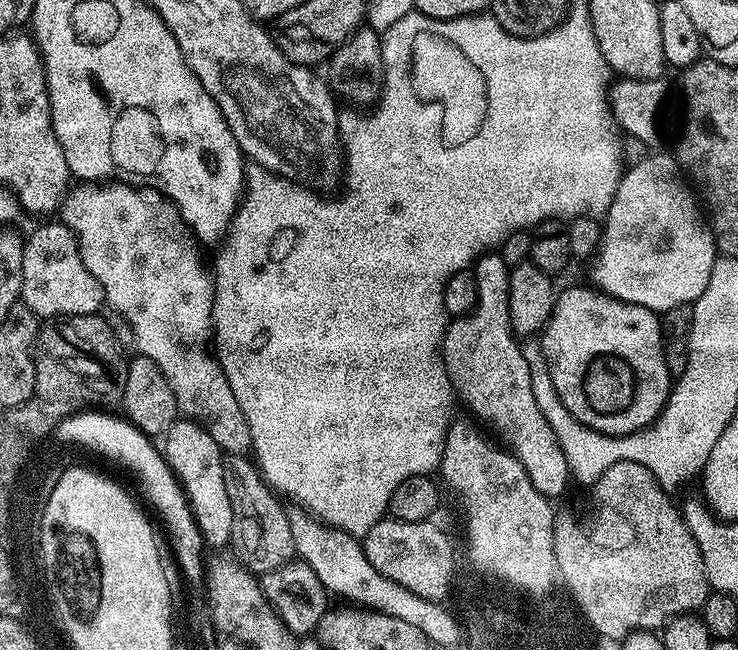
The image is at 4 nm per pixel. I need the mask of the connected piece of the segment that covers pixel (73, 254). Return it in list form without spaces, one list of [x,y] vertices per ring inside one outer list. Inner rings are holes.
[[[44,224],[26,236],[20,299],[35,316],[41,318],[94,316],[101,311],[100,307],[105,307],[102,286],[98,278],[94,278],[94,274],[86,268],[80,253],[80,243],[67,224]]]

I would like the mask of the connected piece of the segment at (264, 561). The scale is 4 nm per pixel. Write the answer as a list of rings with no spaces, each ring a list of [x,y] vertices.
[[[244,454],[229,455],[224,462],[224,481],[226,482],[226,494],[230,494],[230,506],[232,507],[234,527],[231,543],[236,544],[236,552],[240,555],[238,557],[239,563],[253,574],[274,572],[293,563],[296,556],[296,547],[294,546],[294,534],[290,534],[289,509],[280,505],[282,503],[281,497],[269,488],[255,463]]]

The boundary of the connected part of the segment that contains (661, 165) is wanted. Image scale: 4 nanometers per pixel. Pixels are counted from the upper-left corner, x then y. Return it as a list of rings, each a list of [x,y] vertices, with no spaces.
[[[649,154],[644,161],[629,167],[621,175],[608,215],[602,220],[598,249],[600,265],[592,272],[596,279],[595,287],[604,295],[646,306],[661,314],[671,307],[695,304],[702,290],[706,290],[706,282],[710,282],[710,274],[718,259],[716,239],[712,237],[709,221],[702,215],[693,189],[684,188],[679,175],[678,165],[671,155],[655,154]]]

